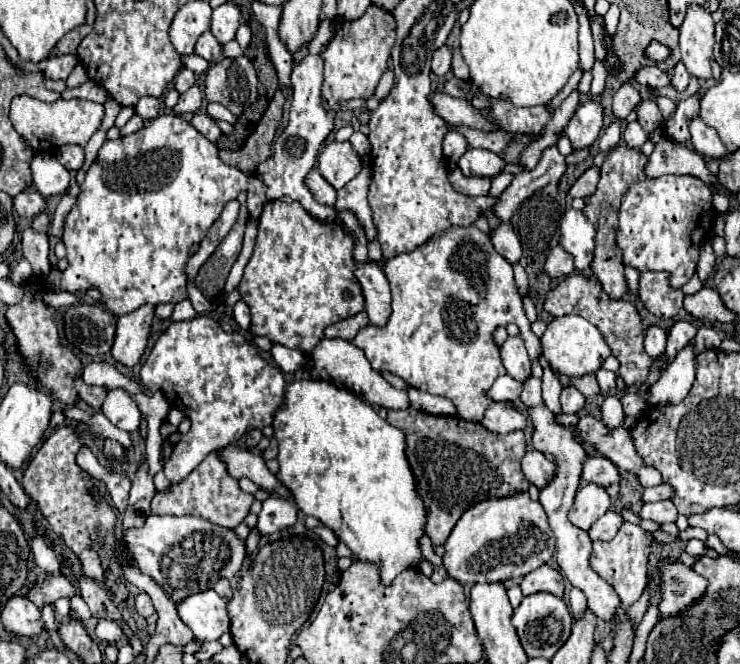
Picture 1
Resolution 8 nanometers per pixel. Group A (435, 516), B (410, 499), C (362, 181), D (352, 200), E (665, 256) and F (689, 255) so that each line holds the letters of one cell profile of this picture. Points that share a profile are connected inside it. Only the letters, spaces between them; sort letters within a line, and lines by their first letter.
A
B
C D
E F

